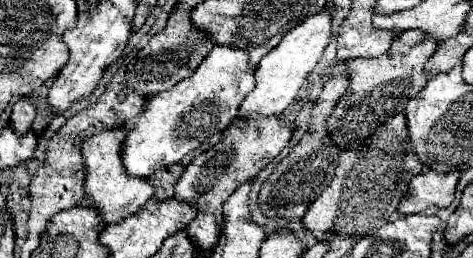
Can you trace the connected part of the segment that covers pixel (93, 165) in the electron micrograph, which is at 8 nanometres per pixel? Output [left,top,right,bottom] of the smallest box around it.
[81,129,155,227]

